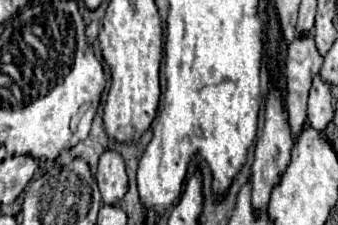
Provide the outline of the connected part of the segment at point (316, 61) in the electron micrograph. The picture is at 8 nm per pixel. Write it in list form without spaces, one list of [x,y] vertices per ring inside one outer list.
[[[312,37],[296,39],[290,43],[288,59],[286,59],[286,81],[288,81],[286,109],[288,109],[288,123],[292,129],[294,141],[298,139],[300,131],[306,125],[308,91],[320,67],[322,67],[322,57]]]

